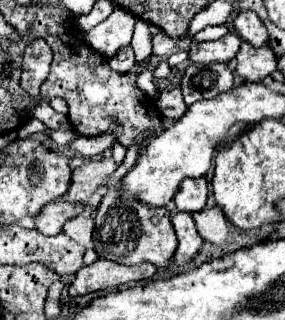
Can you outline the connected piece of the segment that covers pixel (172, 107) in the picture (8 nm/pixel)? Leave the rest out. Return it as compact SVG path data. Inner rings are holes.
M180 88L160 92L156 104L158 104L158 108L160 108L160 112L162 112L164 118L176 118L176 120L178 120L178 118L184 116L184 112L188 110L188 106L186 106L184 100L182 100Z

